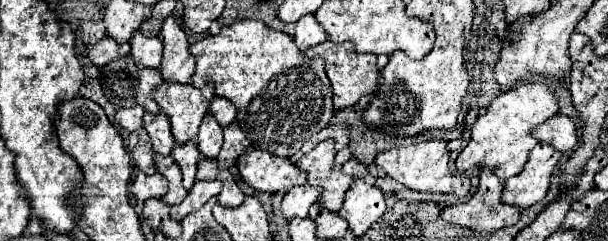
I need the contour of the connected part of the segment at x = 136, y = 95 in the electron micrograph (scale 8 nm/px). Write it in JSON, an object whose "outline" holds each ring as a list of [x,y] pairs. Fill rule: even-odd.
{"outline":[[[130,55],[116,59],[100,69],[100,85],[106,99],[116,107],[140,105],[150,113],[158,113],[160,107],[152,99],[152,91],[162,83],[158,69],[138,69]]]}

